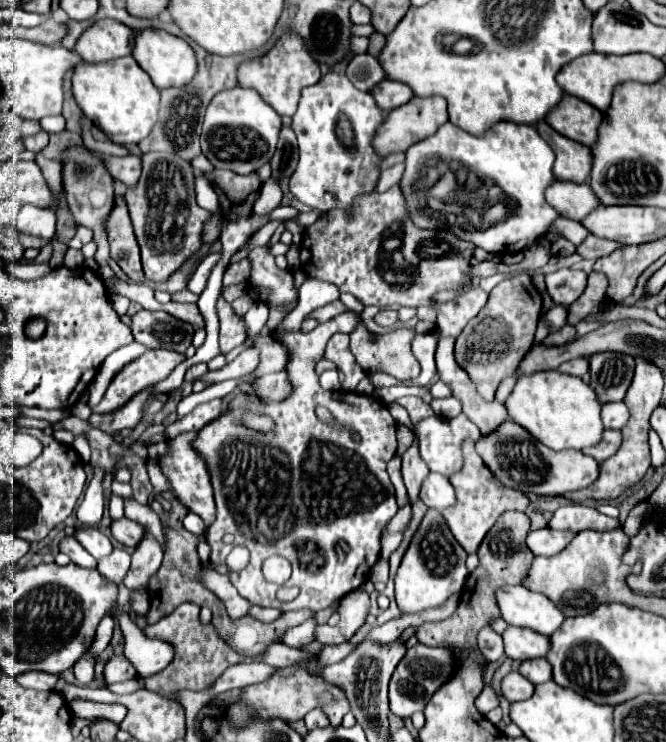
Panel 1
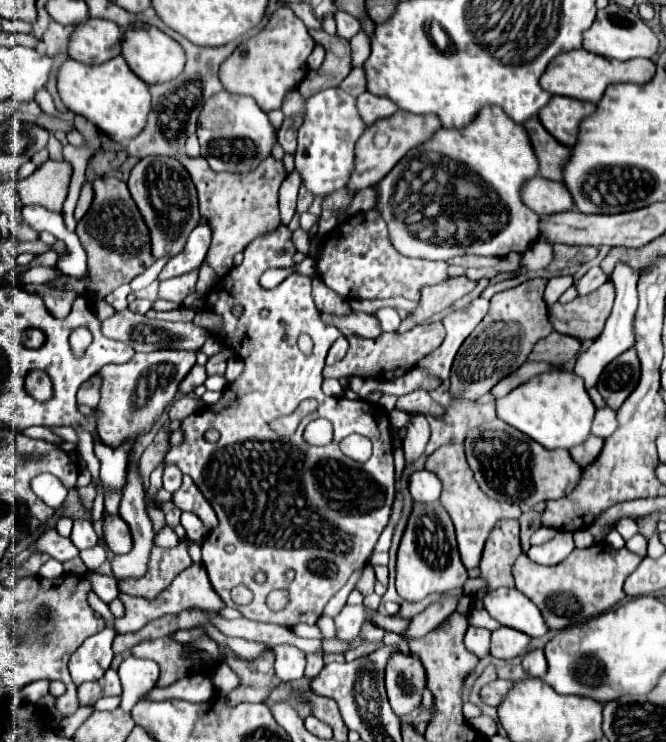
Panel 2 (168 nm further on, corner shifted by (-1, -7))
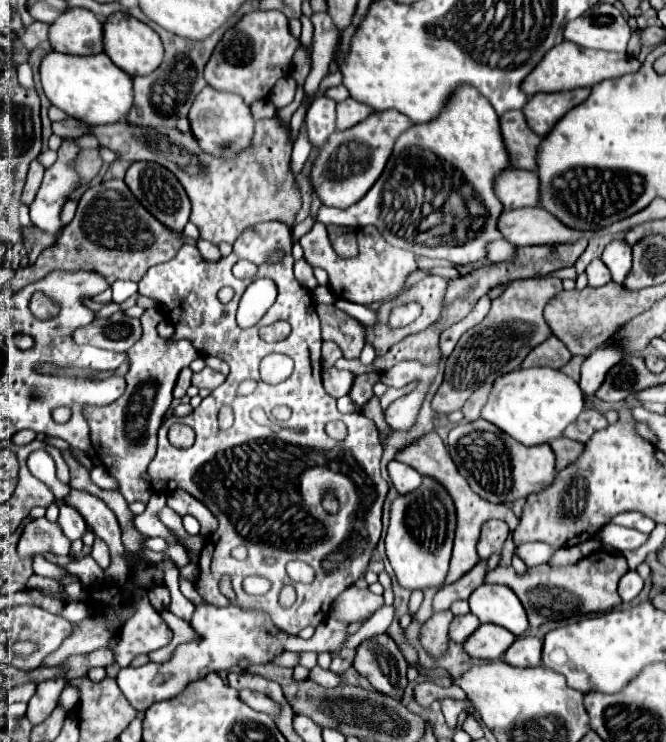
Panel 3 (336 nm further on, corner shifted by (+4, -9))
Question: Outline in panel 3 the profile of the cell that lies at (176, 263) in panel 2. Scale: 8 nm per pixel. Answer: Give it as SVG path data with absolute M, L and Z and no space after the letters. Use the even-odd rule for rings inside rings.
M268 221L246 229L234 243L232 255L222 257L218 263L202 263L198 249L184 243L174 259L148 269L138 287L140 295L154 297L162 303L162 311L176 327L176 339L182 335L182 339L188 339L198 353L218 355L232 371L224 383L204 397L190 415L182 419L168 417L162 423L158 431L158 453L146 473L146 481L152 483L154 491L166 491L168 481L172 481L176 487L188 491L204 503L220 523L220 529L208 537L204 551L200 551L200 577L196 581L196 591L204 597L204 601L216 607L226 607L230 601L220 591L220 581L228 575L240 607L264 611L272 621L276 621L276 627L290 635L298 635L304 627L316 627L322 623L334 599L366 571L382 533L382 505L388 495L388 483L380 471L382 443L374 421L362 413L342 415L336 409L336 399L330 397L322 385L322 329L310 291L296 281L292 265L290 227L280 221ZM272 249L284 251L282 263L266 263ZM238 259L256 263L256 277L268 277L276 284L276 303L262 319L266 319L266 325L276 319L286 319L292 325L288 339L266 343L258 337L260 325L250 329L238 327L238 301L250 283L250 279L236 279L232 275L232 265ZM224 285L234 289L234 299L228 305L222 305L218 299L218 291ZM308 341L314 341L314 353L310 351ZM268 353L284 353L294 359L294 373L278 385L262 383L258 373L260 357ZM224 405L234 411L234 423L228 429L218 427L218 413ZM280 405L290 409L290 417L286 421L276 419L272 413L274 407ZM334 419L340 419L348 427L348 435L342 441L330 439L324 431L326 423ZM178 421L196 431L196 443L188 449L170 447L168 429ZM266 439L268 445L240 447ZM330 491L340 501L336 515L328 515L322 507L322 499ZM238 545L248 551L242 561L232 557L232 549ZM266 559L274 559L276 563L266 565ZM292 559L306 561L312 569L318 569L318 573L308 585L294 583L298 593L296 603L290 609L280 609L278 591L290 583L284 567ZM248 575L268 577L272 581L270 591L262 597L242 593L242 579Z

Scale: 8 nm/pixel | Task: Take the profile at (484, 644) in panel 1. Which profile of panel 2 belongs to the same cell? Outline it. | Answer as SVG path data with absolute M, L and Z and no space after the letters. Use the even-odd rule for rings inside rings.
M469 627L465 633L465 647L473 651L477 657L485 657L489 655L489 637L491 631L483 627Z

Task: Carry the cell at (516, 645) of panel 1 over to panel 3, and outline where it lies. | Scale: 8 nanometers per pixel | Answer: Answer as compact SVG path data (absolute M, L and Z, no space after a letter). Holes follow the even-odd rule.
M480 625L478 631L474 631L472 637L464 643L464 649L474 659L496 661L496 659L504 657L504 653L514 643L514 639L516 637L500 625Z

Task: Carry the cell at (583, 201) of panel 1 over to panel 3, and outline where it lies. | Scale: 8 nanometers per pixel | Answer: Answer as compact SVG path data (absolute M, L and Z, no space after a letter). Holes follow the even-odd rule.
M510 167L496 177L496 195L504 209L540 205L540 181L534 171Z

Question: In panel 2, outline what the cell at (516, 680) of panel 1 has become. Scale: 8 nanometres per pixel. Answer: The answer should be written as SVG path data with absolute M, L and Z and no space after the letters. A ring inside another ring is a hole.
M495 679L493 683L489 683L489 685L485 685L481 691L479 691L479 697L481 697L481 701L485 703L485 705L493 705L493 707L497 707L499 703L501 703L501 697L505 697L505 693L509 691L509 681L505 681L505 679Z

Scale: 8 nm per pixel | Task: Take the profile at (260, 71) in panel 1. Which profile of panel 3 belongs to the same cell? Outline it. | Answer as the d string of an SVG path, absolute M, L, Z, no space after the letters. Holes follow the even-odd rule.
M254 11L254 13L248 13L230 31L226 31L222 41L216 45L208 65L204 69L204 79L208 81L210 87L214 87L218 91L236 93L246 101L246 105L252 105L254 101L260 101L260 99L268 97L274 83L286 75L284 69L290 69L292 57L298 51L298 47L300 47L300 41L290 33L288 19L282 11Z

